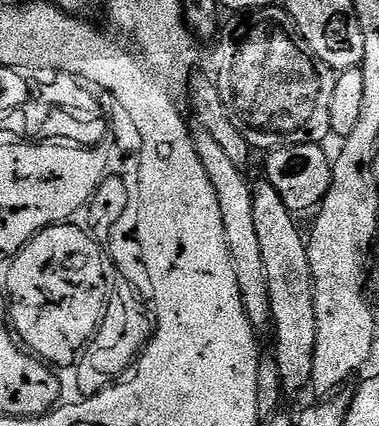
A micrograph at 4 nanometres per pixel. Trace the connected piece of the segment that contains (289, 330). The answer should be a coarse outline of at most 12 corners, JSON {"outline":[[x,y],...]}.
{"outline":[[260,177],[254,226],[285,392],[312,381],[318,317],[305,232]]}

